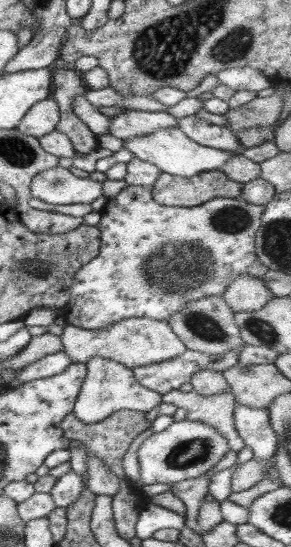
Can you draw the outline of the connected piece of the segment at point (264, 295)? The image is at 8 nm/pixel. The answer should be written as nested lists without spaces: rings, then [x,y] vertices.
[[[240,275],[224,291],[224,301],[236,311],[260,311],[275,295],[263,280],[252,275]]]

